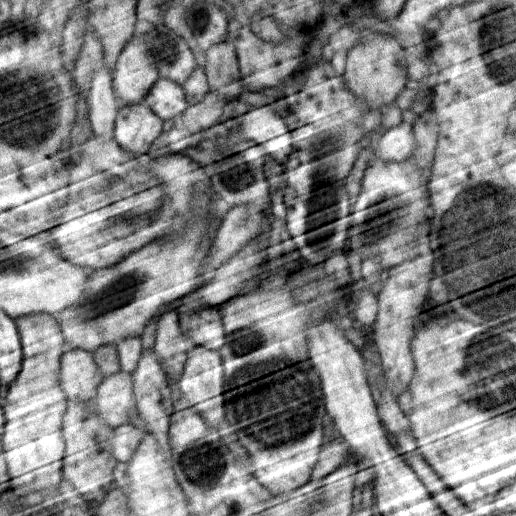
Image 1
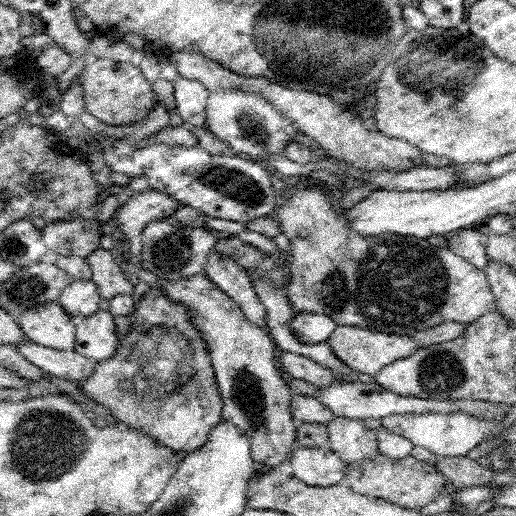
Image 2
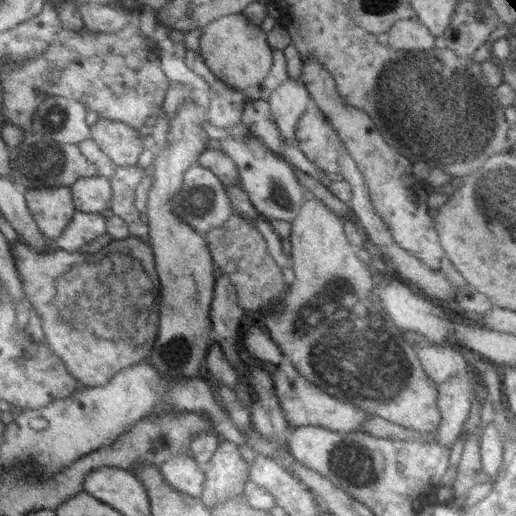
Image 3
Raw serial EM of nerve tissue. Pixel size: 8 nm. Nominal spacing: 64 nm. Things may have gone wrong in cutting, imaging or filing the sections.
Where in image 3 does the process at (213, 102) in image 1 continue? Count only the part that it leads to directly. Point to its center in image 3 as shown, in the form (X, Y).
(127, 179)

